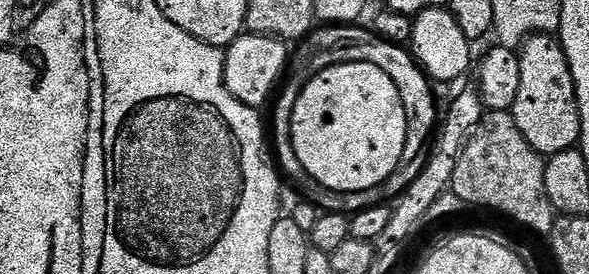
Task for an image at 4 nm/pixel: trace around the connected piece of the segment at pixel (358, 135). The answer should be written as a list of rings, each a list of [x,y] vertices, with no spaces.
[[[346,63],[345,65],[335,65],[329,69],[324,69],[320,73],[315,73],[305,83],[304,89],[298,95],[296,105],[292,109],[292,146],[304,170],[322,187],[333,189],[336,193],[346,194],[381,188],[384,182],[401,168],[402,162],[405,160],[406,111],[402,111],[402,95],[398,95],[398,87],[394,87],[390,75],[386,75],[386,71],[378,71],[378,67],[374,67],[374,63]]]

